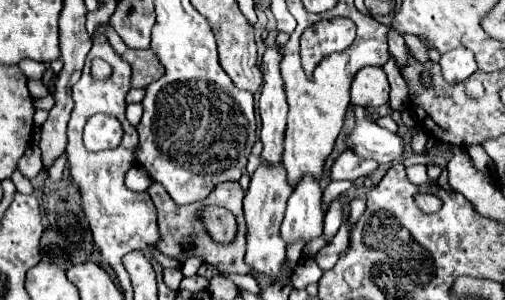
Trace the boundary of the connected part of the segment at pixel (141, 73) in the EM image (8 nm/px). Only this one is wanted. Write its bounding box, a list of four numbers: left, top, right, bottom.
[109,28,161,88]

